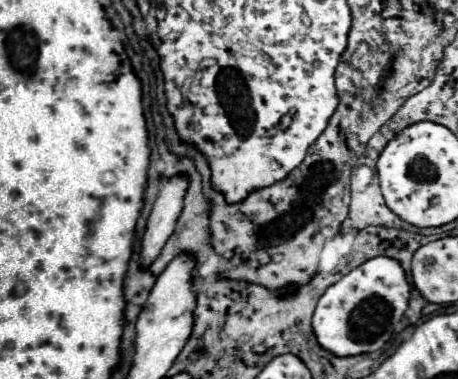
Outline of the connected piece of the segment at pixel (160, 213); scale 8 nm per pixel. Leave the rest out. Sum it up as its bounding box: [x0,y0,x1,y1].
[140,176,188,268]

